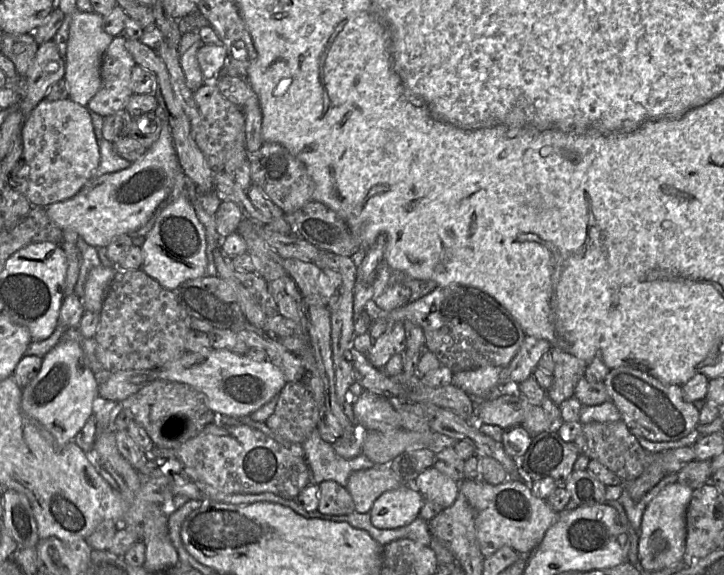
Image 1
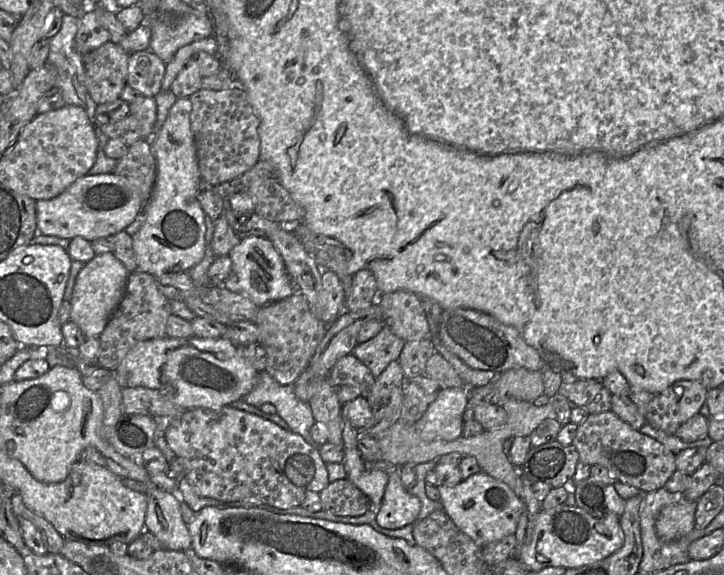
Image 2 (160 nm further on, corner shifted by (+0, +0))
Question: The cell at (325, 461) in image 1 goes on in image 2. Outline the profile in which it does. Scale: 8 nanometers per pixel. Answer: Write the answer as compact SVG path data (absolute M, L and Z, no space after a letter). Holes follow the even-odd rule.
M266 371L258 372L256 384L253 389L246 394L242 400L246 403L260 408L264 403L272 403L276 408L276 413L287 423L290 431L301 435L308 443L316 445L311 437L311 427L316 422L312 413L312 409L308 402L300 400L294 391L294 383L282 385L271 377Z

